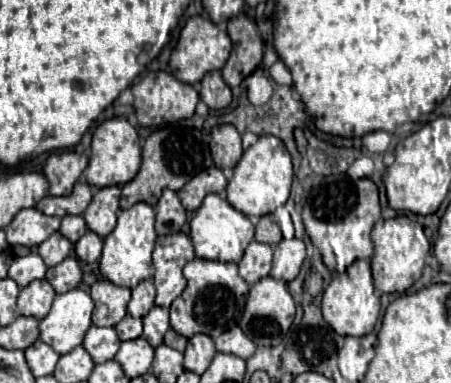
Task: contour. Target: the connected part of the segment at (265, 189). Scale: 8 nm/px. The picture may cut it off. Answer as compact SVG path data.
M260 136L240 158L234 168L234 176L228 180L228 202L246 216L272 214L276 208L286 204L294 180L292 156L284 142L276 136Z

